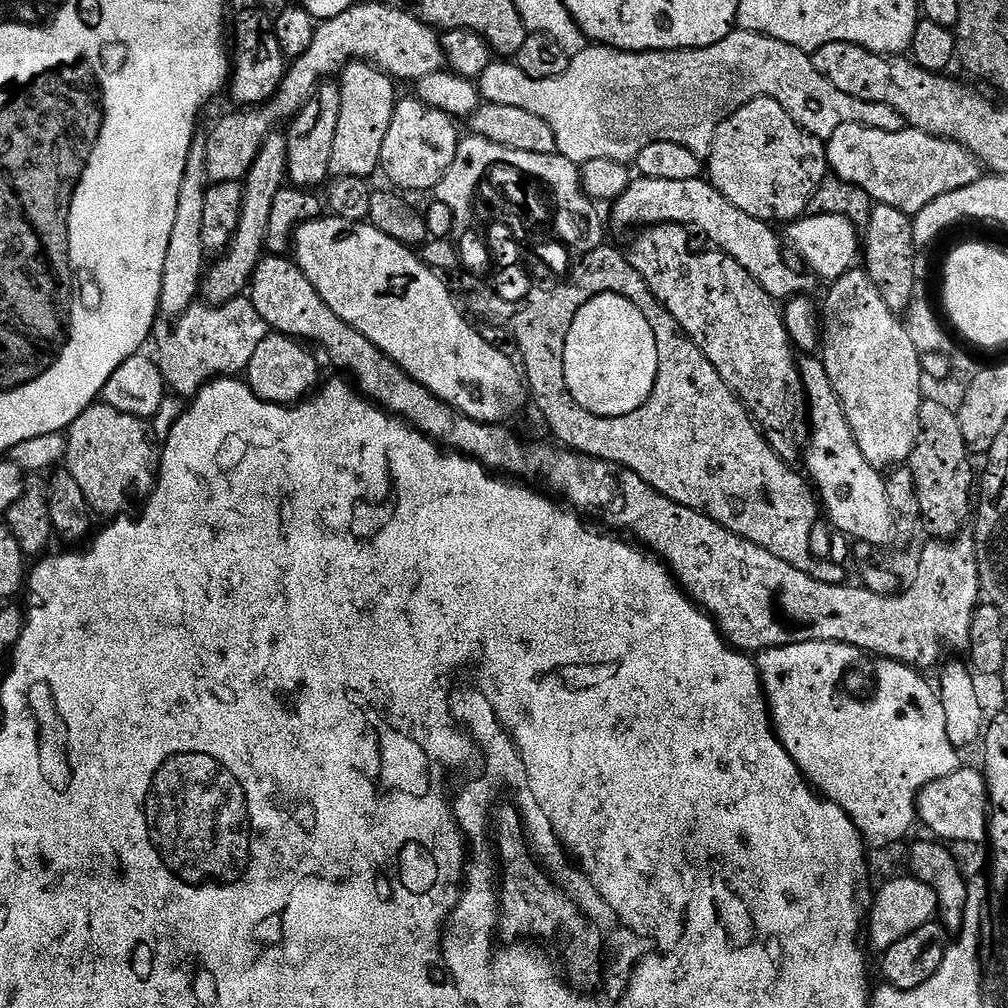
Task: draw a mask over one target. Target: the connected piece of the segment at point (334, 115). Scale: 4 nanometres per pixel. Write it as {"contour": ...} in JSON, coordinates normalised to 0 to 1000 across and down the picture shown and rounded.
{"contour":[[[321,81],[291,118],[285,132],[285,178],[289,184],[310,188],[321,178],[326,178],[327,153],[331,153],[331,133],[335,130],[335,109],[339,109],[336,82]]]}

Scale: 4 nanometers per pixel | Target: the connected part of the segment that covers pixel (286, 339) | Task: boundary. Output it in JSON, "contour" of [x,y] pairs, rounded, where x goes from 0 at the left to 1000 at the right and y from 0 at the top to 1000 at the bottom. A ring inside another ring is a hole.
{"contour":[[[271,328],[261,335],[256,347],[248,356],[244,368],[244,380],[258,397],[287,403],[299,400],[318,380],[317,361],[310,354],[309,348],[311,349],[311,346],[295,334]],[[310,384],[312,385],[309,387]]]}

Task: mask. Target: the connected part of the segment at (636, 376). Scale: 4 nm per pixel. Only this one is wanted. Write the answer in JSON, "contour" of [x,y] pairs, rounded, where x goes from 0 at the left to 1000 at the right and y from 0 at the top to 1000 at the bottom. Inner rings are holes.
{"contour":[[[609,290],[593,293],[577,304],[566,320],[559,347],[559,370],[566,394],[594,414],[619,414],[644,397],[652,377],[653,349],[641,313]]]}

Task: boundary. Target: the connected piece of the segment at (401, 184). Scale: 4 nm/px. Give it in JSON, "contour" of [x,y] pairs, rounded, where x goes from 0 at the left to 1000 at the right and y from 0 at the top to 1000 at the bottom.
{"contour":[[[416,97],[408,98],[398,98],[393,104],[391,117],[387,117],[383,141],[379,144],[377,162],[390,188],[401,192],[428,191],[435,181],[438,181],[442,169],[446,169],[446,161],[452,159],[458,131],[452,128],[453,120],[449,116],[423,105]]]}

